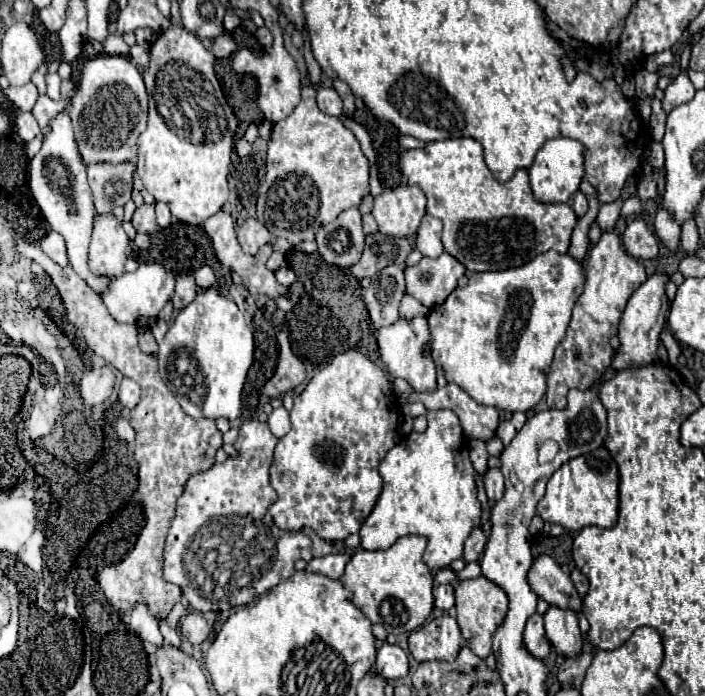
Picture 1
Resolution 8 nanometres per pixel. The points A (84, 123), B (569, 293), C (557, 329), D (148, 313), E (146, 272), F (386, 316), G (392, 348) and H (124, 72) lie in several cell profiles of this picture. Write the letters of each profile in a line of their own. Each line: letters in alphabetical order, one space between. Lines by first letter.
A H
B C
D E
F
G

